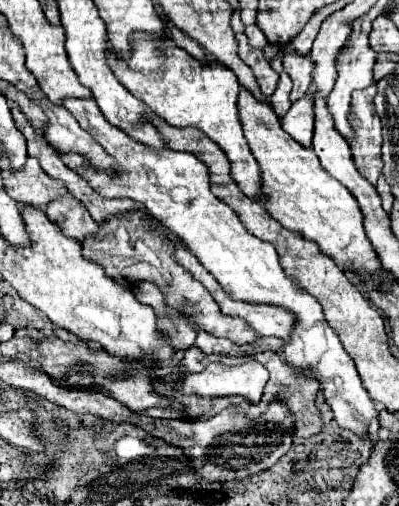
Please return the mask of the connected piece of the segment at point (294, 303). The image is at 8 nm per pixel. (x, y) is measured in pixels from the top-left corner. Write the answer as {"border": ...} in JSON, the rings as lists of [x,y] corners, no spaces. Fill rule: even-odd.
{"border":[[[93,98],[63,100],[63,106],[75,116],[79,126],[91,132],[95,142],[99,142],[103,150],[113,156],[115,164],[119,164],[123,172],[119,172],[119,176],[111,176],[111,172],[95,172],[95,168],[87,168],[87,162],[77,152],[57,152],[63,164],[81,174],[101,196],[131,198],[143,204],[153,218],[157,218],[167,230],[171,230],[183,240],[187,250],[215,276],[215,280],[235,300],[275,304],[291,310],[297,316],[297,324],[281,356],[289,366],[309,370],[313,378],[319,380],[325,400],[331,406],[339,426],[355,432],[357,436],[365,436],[367,422],[371,422],[379,414],[367,390],[361,386],[353,360],[343,350],[337,334],[329,328],[317,300],[313,296],[307,296],[307,292],[303,292],[291,278],[285,276],[275,248],[249,234],[239,222],[239,216],[225,202],[211,194],[207,166],[189,152],[147,148],[145,144],[131,140],[131,136],[111,126],[103,118]]]}

